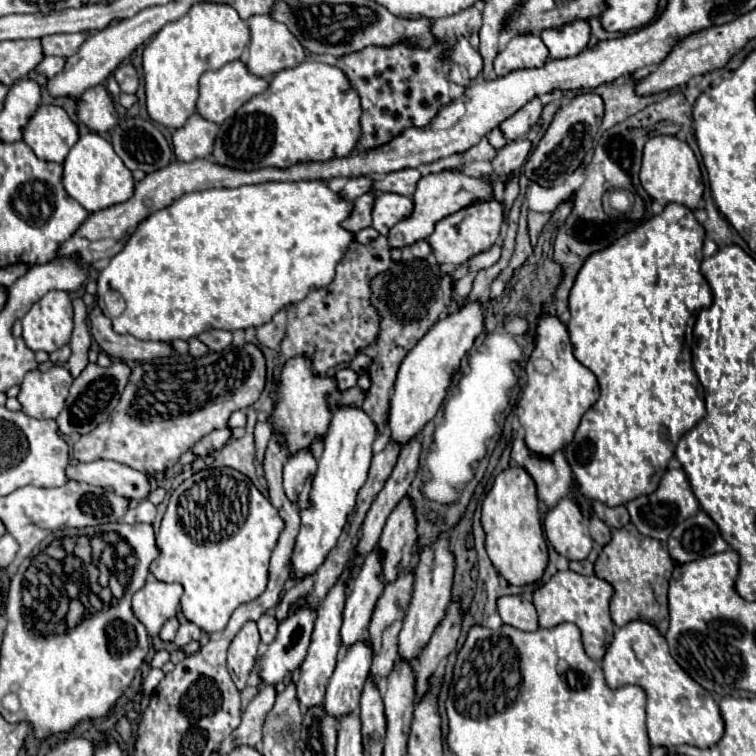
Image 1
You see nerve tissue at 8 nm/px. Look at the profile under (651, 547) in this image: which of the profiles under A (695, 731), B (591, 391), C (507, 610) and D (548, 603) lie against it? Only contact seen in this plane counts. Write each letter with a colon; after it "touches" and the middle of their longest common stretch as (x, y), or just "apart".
A: touches (643, 620)
B: apart
C: apart
D: touches (610, 598)

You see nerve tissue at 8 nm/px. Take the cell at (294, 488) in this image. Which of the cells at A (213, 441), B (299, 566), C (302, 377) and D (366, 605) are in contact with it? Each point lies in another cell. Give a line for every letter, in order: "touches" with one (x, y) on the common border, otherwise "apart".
A: apart
B: touches (310, 487)
C: touches (299, 448)
D: apart

